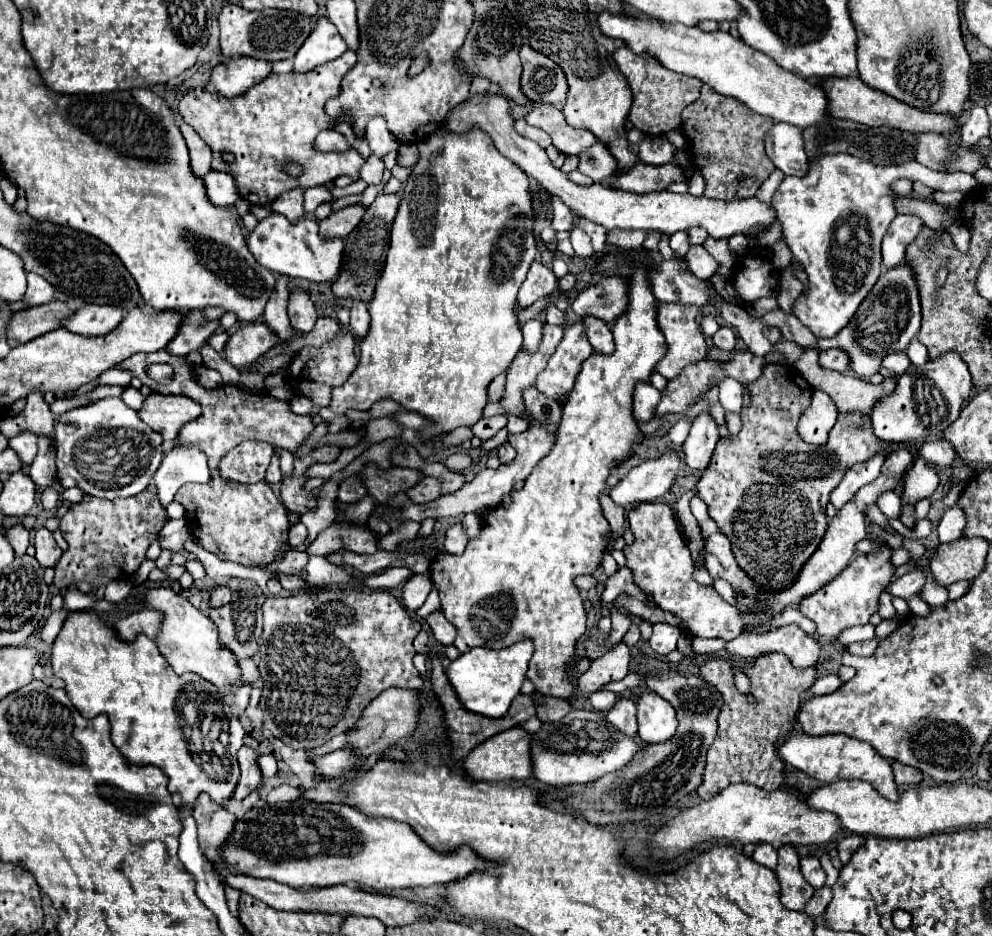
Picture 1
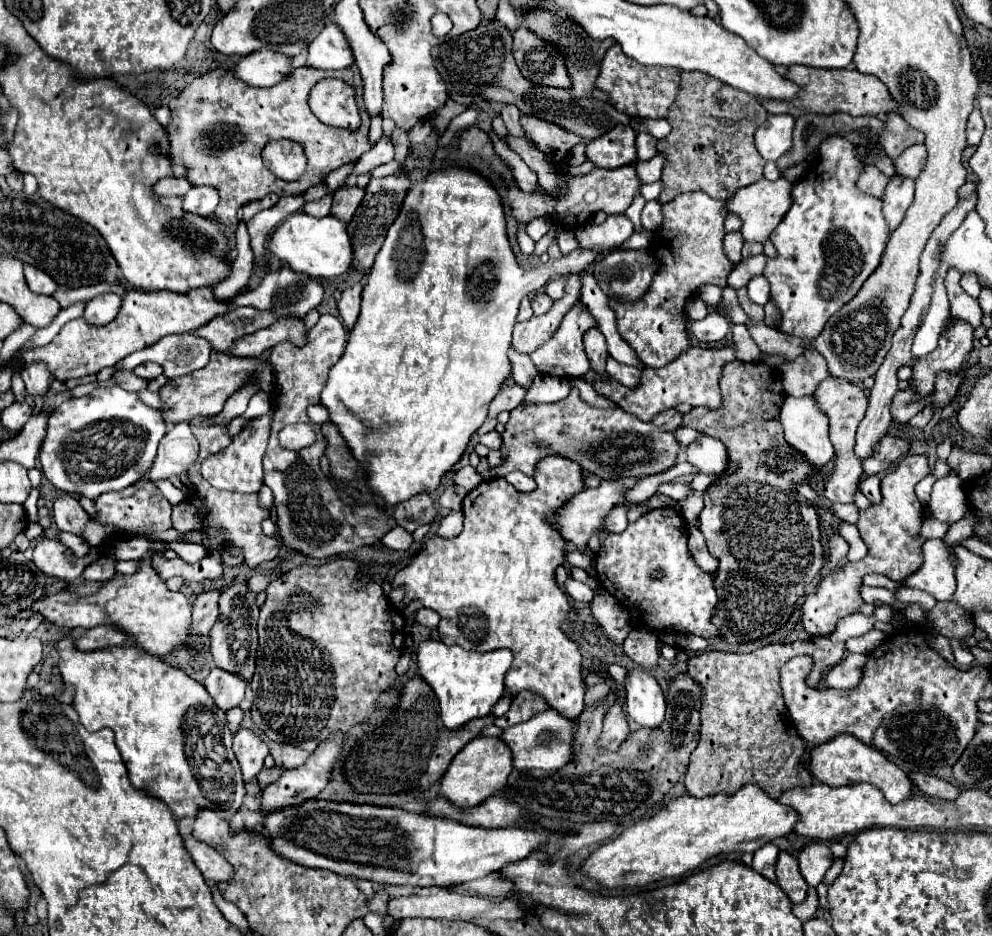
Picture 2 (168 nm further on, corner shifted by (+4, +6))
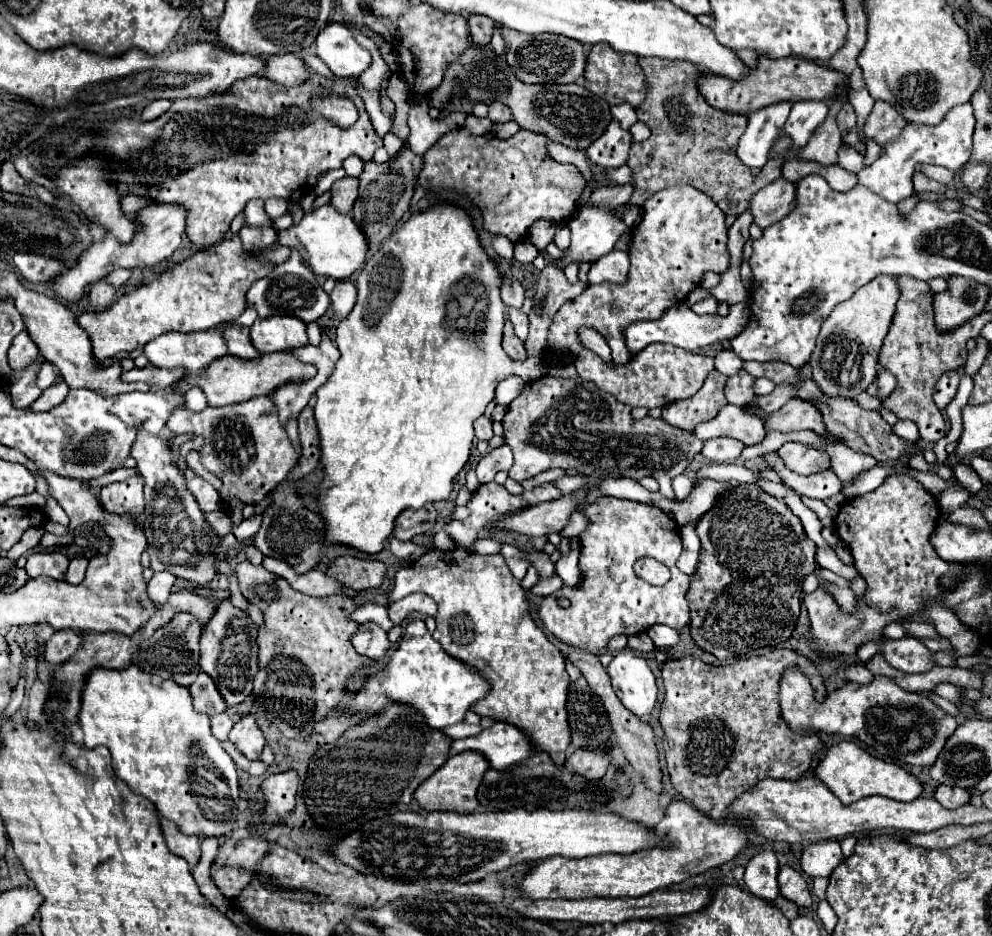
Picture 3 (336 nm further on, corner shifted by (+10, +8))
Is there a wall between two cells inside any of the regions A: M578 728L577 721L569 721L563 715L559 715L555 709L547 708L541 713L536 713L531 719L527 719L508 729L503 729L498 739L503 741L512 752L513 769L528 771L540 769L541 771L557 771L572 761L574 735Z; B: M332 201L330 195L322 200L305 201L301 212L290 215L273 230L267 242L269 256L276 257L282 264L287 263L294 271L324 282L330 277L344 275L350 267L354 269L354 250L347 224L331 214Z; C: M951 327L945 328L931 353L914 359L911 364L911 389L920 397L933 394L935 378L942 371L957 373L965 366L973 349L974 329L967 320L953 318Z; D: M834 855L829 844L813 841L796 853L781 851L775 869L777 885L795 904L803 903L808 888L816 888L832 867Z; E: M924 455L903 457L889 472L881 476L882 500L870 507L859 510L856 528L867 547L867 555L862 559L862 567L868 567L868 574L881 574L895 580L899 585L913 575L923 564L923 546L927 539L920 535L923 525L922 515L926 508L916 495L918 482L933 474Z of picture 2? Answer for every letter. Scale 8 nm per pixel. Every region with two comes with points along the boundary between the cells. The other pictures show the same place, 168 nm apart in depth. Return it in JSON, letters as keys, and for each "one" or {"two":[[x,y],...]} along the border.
{"A":"one","B":{"two":[[301,212],[303,211],[316,217],[330,214]]},"C":"one","D":{"two":[[796,855],[799,872],[809,887]]},"E":"one"}

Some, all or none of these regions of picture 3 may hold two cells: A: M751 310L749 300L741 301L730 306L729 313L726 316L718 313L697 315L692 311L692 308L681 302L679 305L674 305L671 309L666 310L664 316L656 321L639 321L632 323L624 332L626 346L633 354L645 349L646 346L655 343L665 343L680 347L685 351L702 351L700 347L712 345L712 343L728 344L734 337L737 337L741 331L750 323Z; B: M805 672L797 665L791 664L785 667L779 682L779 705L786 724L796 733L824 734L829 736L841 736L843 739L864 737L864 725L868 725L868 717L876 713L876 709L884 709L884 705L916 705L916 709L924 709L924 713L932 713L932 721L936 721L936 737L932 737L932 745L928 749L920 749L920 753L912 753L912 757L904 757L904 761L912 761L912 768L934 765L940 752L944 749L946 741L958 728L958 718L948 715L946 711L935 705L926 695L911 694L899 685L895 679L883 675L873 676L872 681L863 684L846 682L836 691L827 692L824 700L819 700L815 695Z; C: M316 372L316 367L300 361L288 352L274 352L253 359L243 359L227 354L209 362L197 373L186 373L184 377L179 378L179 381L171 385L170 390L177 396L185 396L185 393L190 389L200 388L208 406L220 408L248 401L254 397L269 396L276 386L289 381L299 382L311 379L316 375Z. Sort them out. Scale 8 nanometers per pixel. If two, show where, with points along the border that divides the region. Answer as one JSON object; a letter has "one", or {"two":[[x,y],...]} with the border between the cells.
{"A":"one","B":"one","C":"one"}

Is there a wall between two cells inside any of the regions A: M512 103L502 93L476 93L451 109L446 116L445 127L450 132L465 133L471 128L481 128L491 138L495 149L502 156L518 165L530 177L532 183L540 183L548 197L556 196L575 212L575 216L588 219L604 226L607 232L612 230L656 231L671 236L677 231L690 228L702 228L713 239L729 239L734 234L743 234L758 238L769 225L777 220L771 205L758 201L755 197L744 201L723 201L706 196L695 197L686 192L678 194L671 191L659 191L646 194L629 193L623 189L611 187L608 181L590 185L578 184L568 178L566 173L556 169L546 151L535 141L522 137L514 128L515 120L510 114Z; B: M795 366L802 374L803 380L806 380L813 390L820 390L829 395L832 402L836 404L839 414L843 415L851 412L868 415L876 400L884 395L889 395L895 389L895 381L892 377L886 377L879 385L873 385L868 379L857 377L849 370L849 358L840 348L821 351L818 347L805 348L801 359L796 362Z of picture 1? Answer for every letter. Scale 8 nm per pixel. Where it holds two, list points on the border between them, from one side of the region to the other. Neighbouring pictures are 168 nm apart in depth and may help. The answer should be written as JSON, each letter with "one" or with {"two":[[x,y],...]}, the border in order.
{"A":"one","B":{"two":[[820,351],[818,353],[818,362],[823,367],[832,368],[839,372],[849,371]]}}

